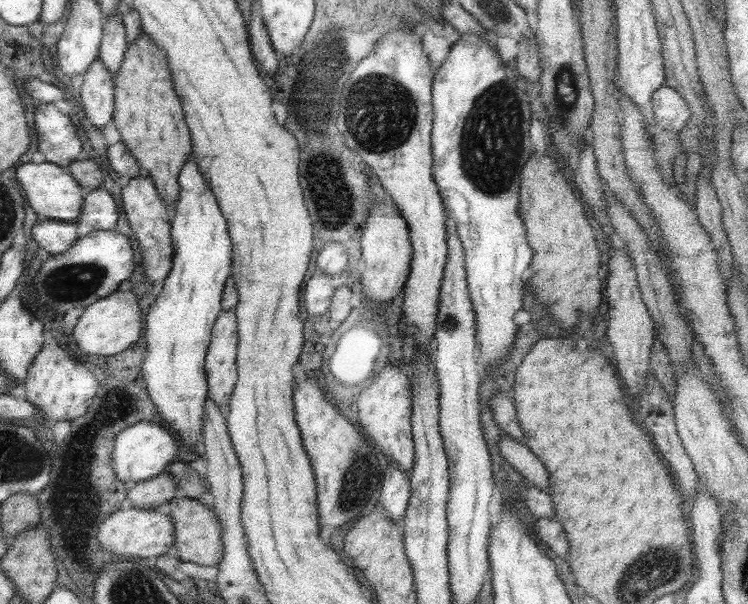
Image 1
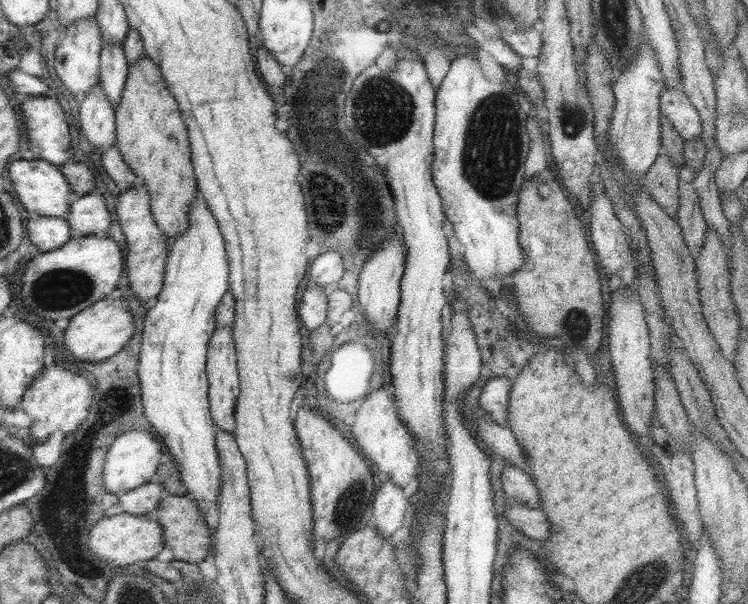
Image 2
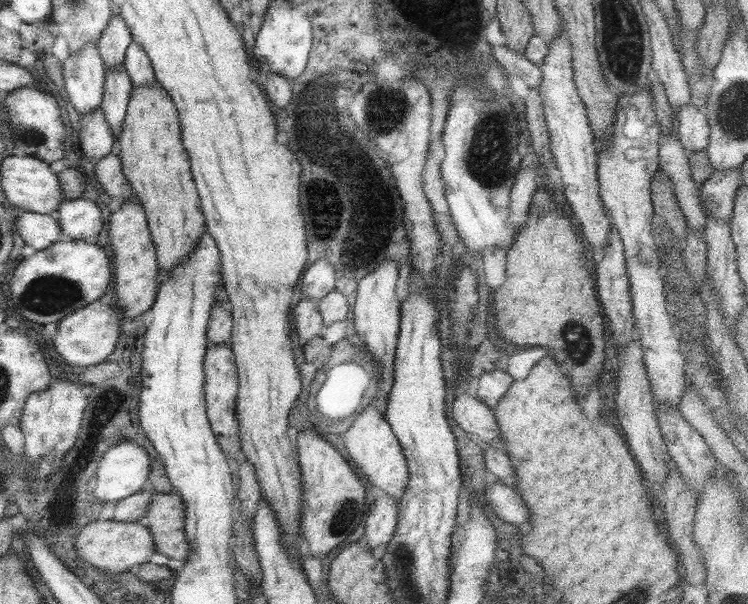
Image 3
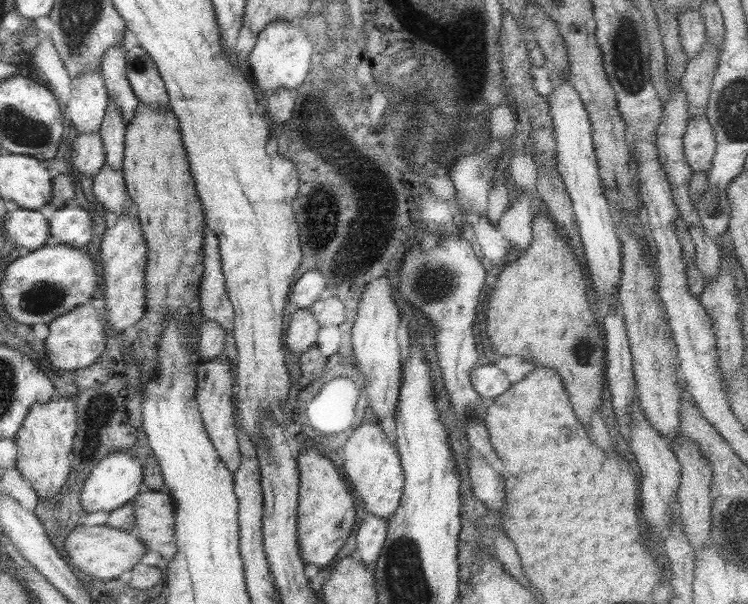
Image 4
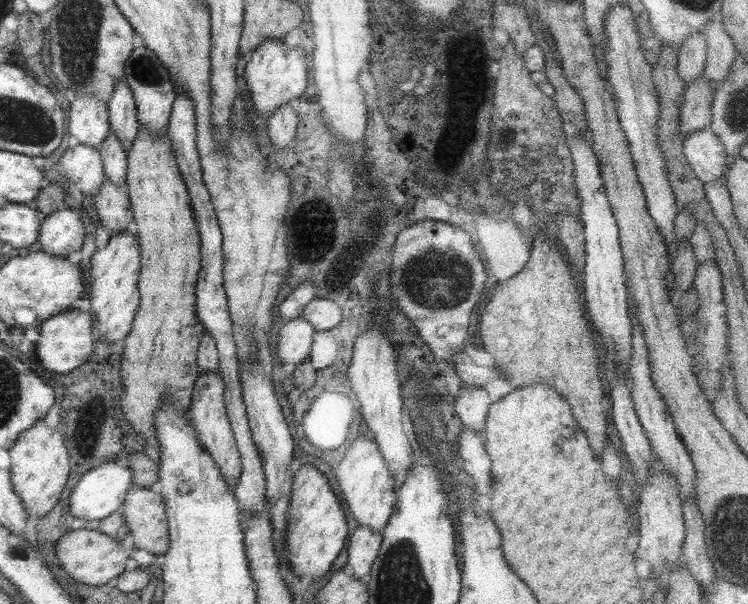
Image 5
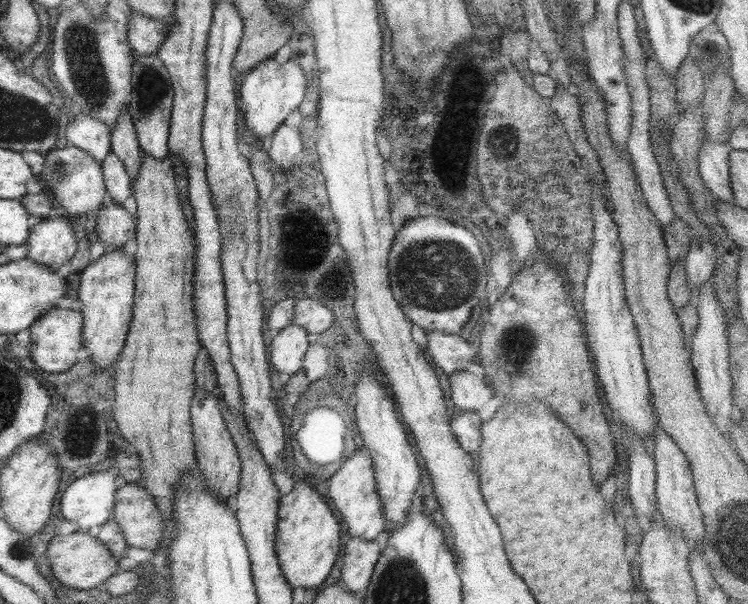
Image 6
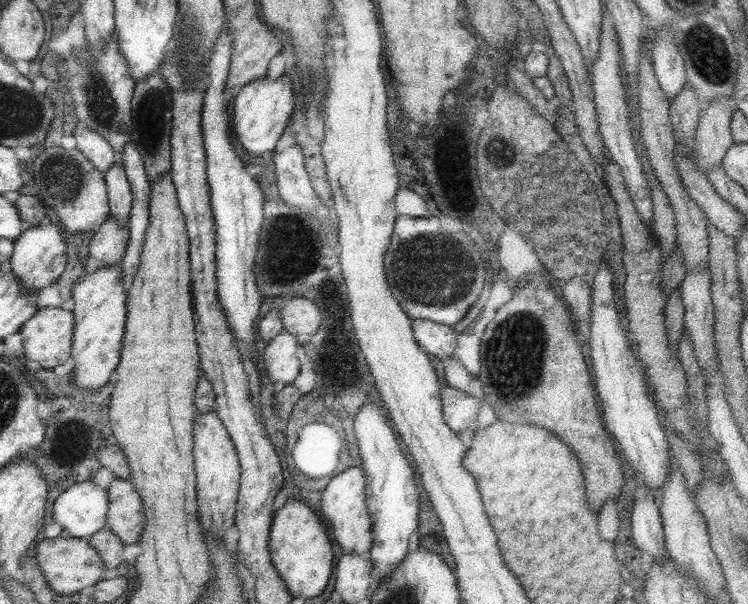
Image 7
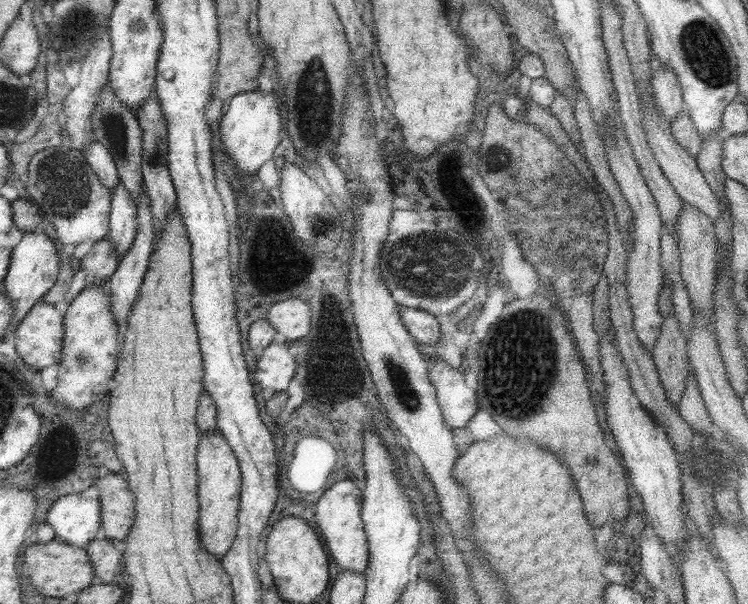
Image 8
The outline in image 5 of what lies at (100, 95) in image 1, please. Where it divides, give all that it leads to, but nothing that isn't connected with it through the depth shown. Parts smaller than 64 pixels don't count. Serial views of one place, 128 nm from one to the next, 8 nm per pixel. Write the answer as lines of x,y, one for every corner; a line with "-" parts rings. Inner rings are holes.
74,144
65,150
58,159
52,159
50,166
60,166
63,178
81,196
90,196
99,190
104,181
104,172
98,149

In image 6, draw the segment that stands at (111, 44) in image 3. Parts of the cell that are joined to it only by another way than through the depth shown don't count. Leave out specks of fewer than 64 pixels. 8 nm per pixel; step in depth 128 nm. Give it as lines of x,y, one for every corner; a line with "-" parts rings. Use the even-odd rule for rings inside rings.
125,105
110,132
110,152
123,163
123,168
125,168
130,182
134,182
142,158
140,157
139,144
128,114
127,105

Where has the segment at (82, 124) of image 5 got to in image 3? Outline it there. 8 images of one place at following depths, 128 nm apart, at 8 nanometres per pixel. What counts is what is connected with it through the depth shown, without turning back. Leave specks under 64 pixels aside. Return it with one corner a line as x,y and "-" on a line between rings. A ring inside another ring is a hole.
88,42
78,52
67,55
61,64
61,76
69,105
80,118
100,108
104,75
105,67
95,42

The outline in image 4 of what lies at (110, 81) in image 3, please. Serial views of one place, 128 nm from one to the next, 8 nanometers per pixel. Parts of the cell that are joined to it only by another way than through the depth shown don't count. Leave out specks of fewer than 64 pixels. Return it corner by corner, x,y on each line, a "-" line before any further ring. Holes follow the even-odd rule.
107,98
107,107
99,126
99,139
103,143
104,164
113,170
120,170
123,160
123,136
125,124
117,105

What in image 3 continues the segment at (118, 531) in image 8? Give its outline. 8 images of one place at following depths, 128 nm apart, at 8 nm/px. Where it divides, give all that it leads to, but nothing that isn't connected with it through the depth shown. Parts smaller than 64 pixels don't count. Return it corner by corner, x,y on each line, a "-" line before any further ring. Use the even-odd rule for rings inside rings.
174,493
150,496
143,522
151,535
155,553
167,559
187,560
189,543
183,532
184,506

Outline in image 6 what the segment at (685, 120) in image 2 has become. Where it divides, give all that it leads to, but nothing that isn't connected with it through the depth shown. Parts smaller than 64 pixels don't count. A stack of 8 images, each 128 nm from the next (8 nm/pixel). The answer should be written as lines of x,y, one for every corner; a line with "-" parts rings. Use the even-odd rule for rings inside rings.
704,141
697,151
697,166
704,187
715,199
731,202
732,190
728,179
728,154
731,151
727,143
711,145

